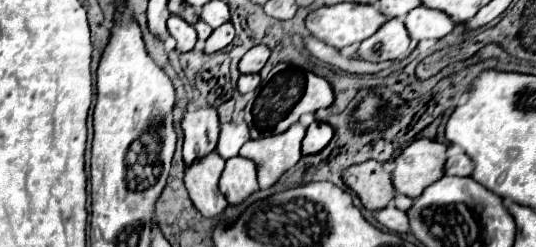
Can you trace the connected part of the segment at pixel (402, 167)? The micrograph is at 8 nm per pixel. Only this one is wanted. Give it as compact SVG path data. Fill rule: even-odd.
M417 139L409 143L395 159L393 185L397 193L411 199L419 197L425 187L443 177L443 165L447 161L447 145L429 139Z

